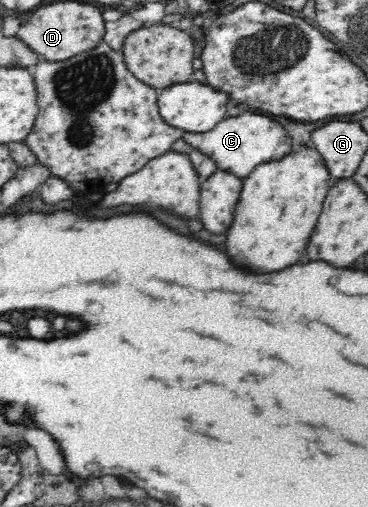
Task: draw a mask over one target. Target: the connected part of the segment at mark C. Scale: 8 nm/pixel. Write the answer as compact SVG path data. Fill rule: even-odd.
M252 110L240 112L236 116L229 115L208 132L185 132L182 139L211 158L217 164L217 168L242 179L245 179L258 164L265 163L266 160L280 160L292 148L292 139L278 118L268 118Z

